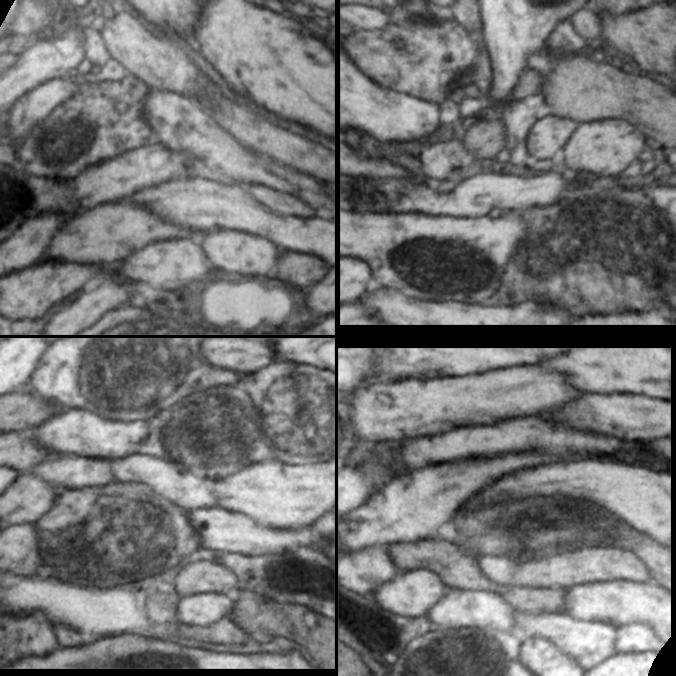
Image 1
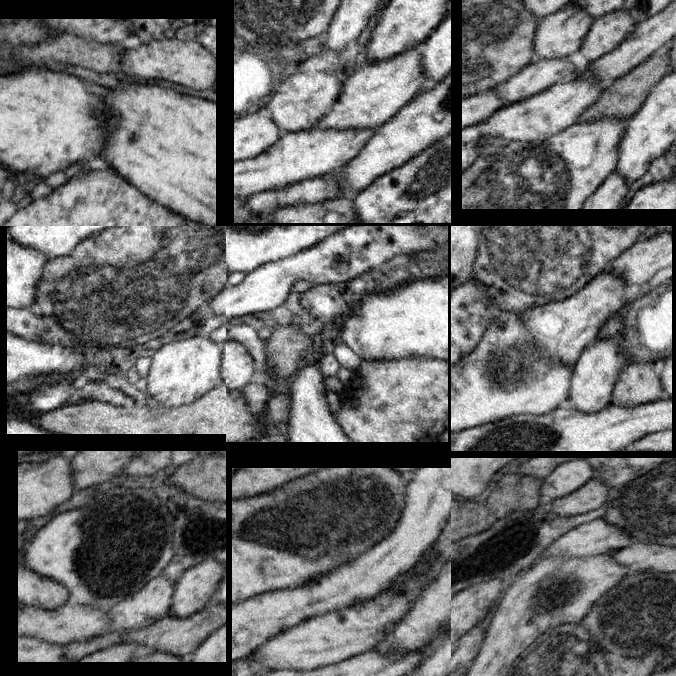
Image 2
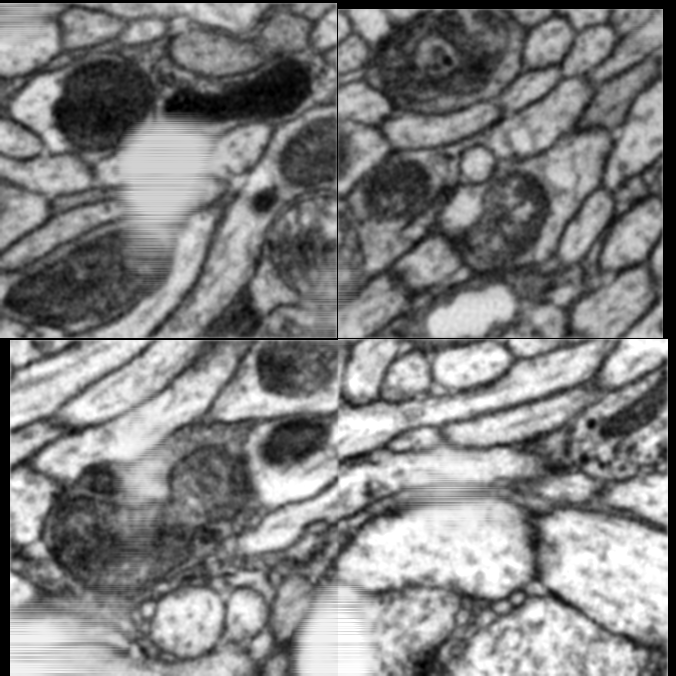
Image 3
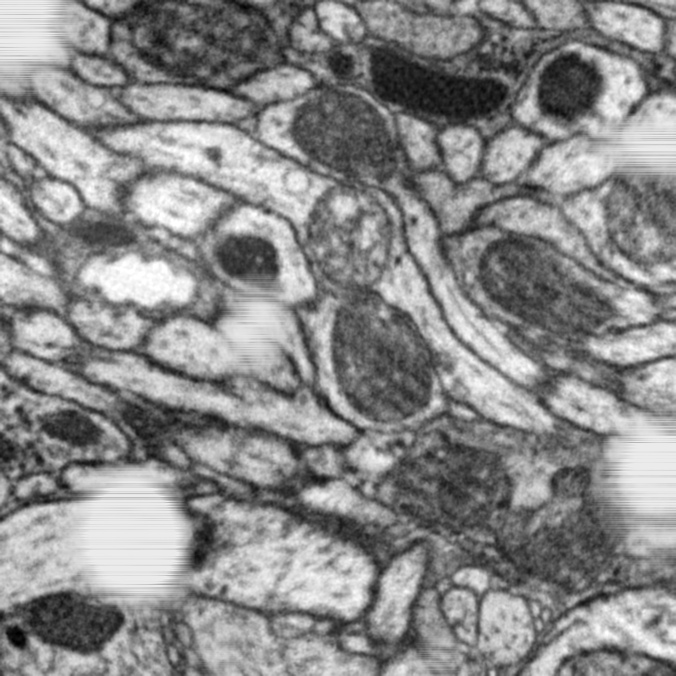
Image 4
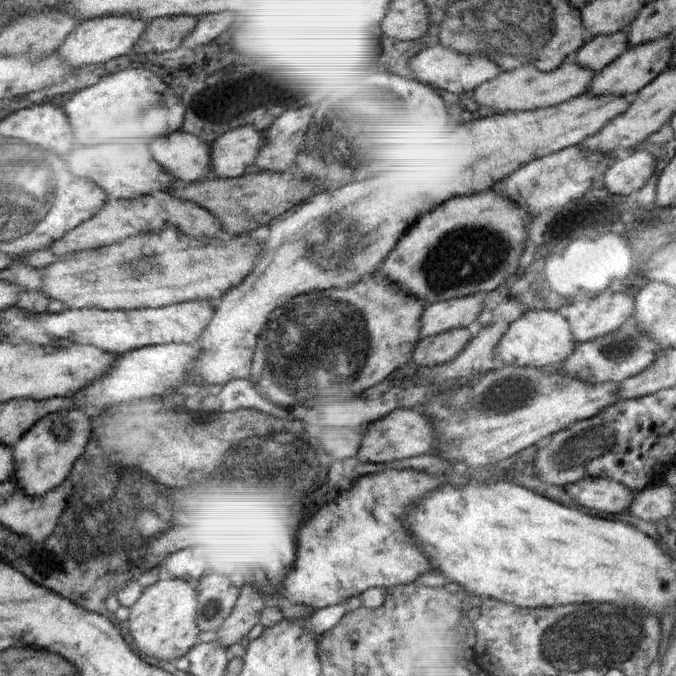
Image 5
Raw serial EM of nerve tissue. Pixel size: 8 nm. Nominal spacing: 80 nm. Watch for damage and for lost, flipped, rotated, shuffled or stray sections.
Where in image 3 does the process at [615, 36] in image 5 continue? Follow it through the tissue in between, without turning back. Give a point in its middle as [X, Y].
[531, 86]

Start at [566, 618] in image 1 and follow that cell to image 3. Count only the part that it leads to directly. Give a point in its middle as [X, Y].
[57, 176]

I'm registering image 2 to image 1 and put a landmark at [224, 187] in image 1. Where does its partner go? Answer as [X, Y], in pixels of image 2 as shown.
[272, 189]

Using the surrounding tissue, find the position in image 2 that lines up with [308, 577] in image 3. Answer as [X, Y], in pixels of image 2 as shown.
[292, 334]

